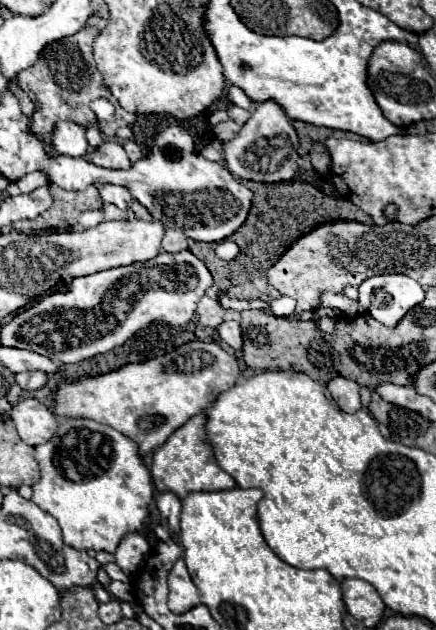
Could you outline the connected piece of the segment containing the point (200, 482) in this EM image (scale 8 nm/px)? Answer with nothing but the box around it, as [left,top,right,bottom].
[152,413,236,499]

